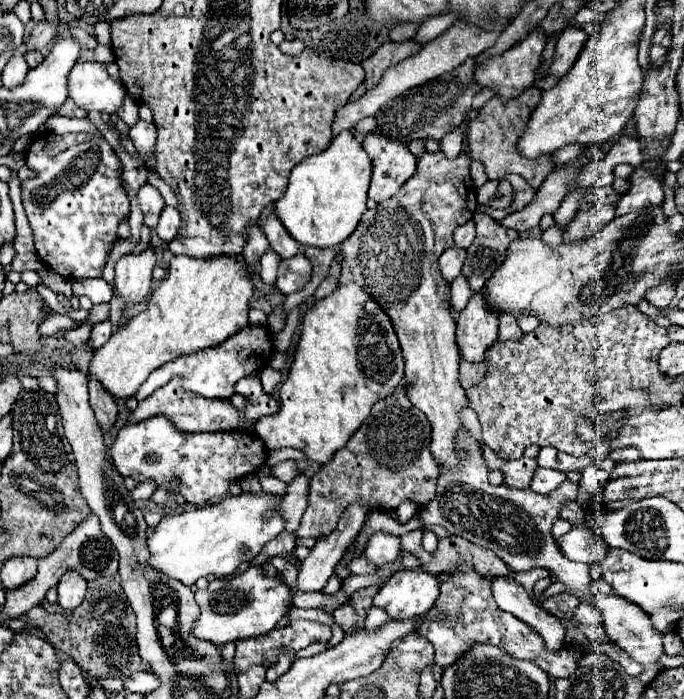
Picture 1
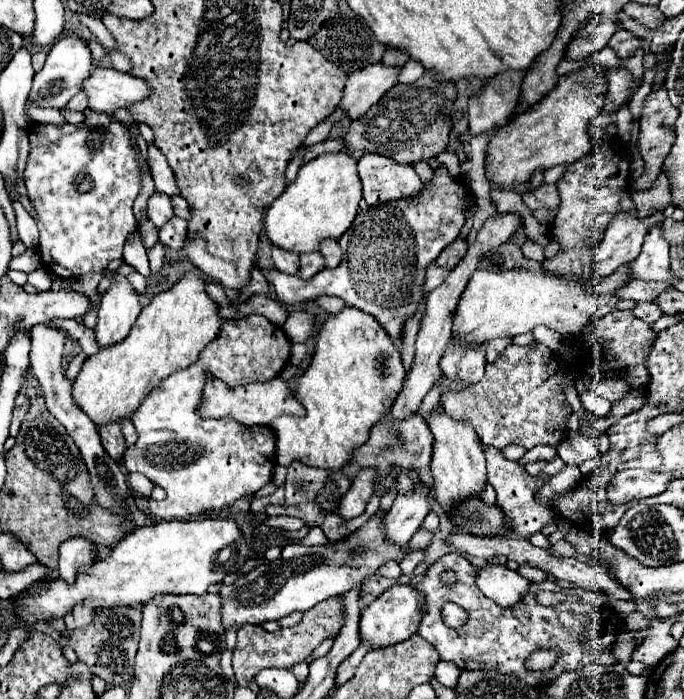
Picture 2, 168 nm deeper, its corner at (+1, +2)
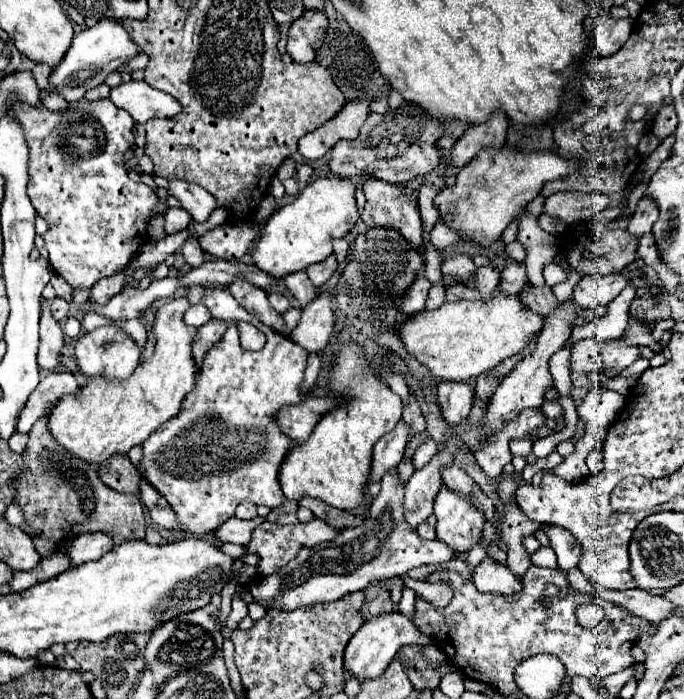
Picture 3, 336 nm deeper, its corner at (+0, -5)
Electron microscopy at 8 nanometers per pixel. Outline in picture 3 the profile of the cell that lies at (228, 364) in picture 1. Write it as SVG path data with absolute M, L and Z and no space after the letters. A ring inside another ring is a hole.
M206 288L202 304L210 310L212 318L220 320L248 320L258 330L266 334L266 346L260 352L248 352L240 346L240 332L234 324L228 326L222 340L216 342L204 356L196 390L192 390L184 402L182 410L158 428L142 444L142 460L138 464L138 474L148 480L172 506L176 512L176 522L190 534L202 536L216 530L228 518L234 516L234 510L240 502L248 500L254 504L264 504L276 508L284 502L284 494L278 482L278 470L294 444L292 438L282 434L282 430L272 422L272 416L284 406L300 400L300 384L304 380L306 356L308 352L294 344L290 338L278 334L270 326L264 326L256 316L248 314L228 292L228 288Z

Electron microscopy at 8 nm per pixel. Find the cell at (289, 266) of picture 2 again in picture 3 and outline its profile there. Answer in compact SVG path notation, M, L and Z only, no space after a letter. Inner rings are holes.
M300 270L300 274L288 274L288 278L284 278L284 284L302 306L306 306L316 296L316 288L304 270Z

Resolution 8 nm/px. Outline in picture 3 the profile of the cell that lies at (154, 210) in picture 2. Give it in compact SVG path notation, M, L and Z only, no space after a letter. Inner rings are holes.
M168 208L164 212L164 230L166 230L166 234L182 232L182 230L186 230L190 220L192 220L192 216L184 208Z

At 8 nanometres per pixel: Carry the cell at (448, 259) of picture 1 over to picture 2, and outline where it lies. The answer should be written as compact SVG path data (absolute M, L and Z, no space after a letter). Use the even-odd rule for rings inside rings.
M431 263L431 265L427 267L427 273L425 273L423 291L425 291L425 293L433 291L435 287L439 287L439 285L445 281L445 277L447 277L447 275L449 275L449 271L447 271L447 269L443 269L443 267L437 267L435 263Z

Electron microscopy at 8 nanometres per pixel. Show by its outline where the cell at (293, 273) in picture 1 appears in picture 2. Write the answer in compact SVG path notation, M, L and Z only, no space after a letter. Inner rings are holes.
M307 253L307 255L301 255L299 277L311 279L311 277L317 275L321 269L325 269L325 257L323 257L323 255L319 255L319 253Z

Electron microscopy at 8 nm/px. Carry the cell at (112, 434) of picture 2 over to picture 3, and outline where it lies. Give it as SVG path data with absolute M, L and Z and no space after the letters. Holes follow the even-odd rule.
M112 454L112 458L108 458L104 466L100 466L98 474L106 486L118 492L138 494L138 486L142 478L126 454Z

